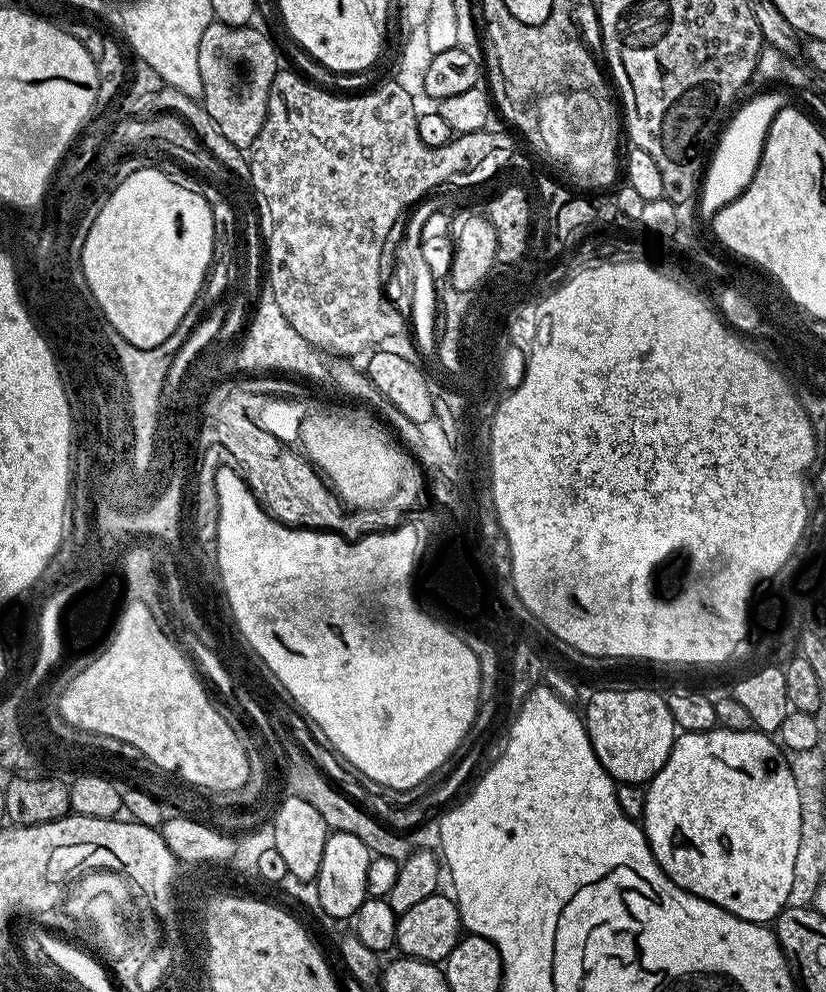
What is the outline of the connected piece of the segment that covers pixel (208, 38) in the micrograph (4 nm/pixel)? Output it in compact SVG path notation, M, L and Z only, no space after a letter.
M214 22L206 26L202 42L198 42L198 74L202 74L202 103L210 118L241 150L252 147L262 122L266 122L266 106L270 102L270 86L278 71L276 48L272 40L256 26L235 28Z

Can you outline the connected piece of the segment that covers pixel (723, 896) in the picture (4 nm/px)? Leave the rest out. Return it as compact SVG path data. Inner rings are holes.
M721 727L710 732L680 732L672 743L668 760L662 766L662 770L658 770L658 774L646 785L642 827L658 866L662 866L665 874L682 890L755 924L767 925L775 921L776 917L789 907L791 900L788 899L791 898L792 887L796 884L796 860L801 859L802 806L798 802L798 786L794 782L792 765L786 759L781 745L771 735L759 730L731 732Z

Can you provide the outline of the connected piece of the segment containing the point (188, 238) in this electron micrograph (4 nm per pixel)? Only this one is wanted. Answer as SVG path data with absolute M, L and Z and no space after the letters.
M143 168L130 174L130 178L126 178L126 182L122 182L118 190L114 190L114 194L110 194L106 206L102 206L98 218L94 218L94 226L90 226L90 234L86 234L86 242L82 246L82 270L88 283L88 289L92 291L92 296L97 300L97 305L108 320L108 324L123 338L126 338L126 342L132 343L136 348L158 348L170 338L170 334L177 329L182 318L190 310L191 304L198 298L208 276L209 268L213 265L214 246L215 228L210 201L194 194L194 190L186 190L186 186L178 186L178 182L174 182L166 174L159 172L157 168Z

